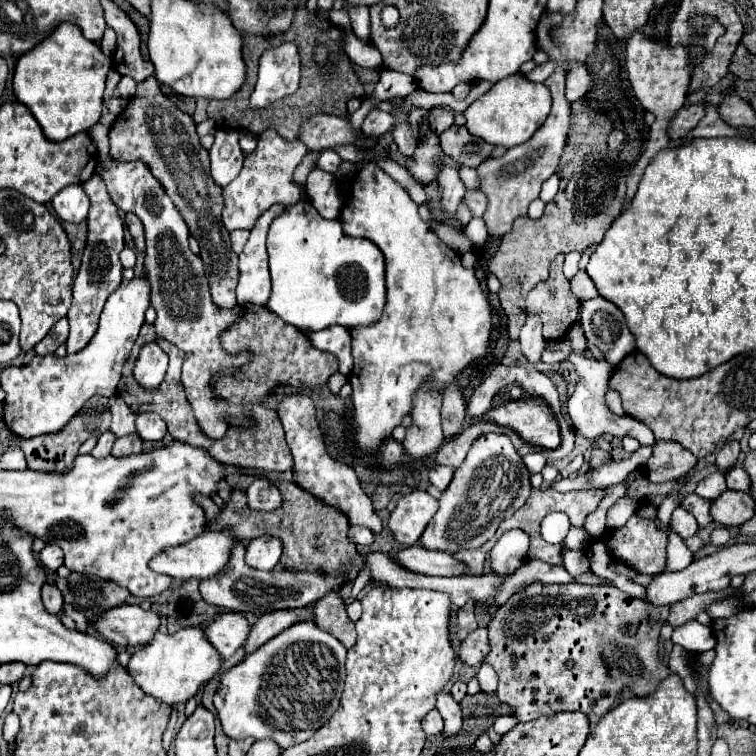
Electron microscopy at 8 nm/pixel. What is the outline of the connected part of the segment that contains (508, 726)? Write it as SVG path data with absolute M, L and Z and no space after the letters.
M504 715L504 717L498 717L496 721L494 721L494 729L496 729L496 733L498 735L504 735L504 733L508 733L508 731L512 731L514 727L516 727L516 719L514 719L514 715Z

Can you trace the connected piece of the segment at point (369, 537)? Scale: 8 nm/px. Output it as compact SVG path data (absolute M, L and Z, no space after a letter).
M352 525L348 535L358 545L372 545L372 541L374 541L374 533L368 527L362 527L362 525Z

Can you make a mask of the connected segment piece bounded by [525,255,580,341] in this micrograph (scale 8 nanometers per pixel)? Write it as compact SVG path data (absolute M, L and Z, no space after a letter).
M558 255L550 267L548 281L530 289L525 299L528 315L538 315L544 325L546 341L560 341L578 321L580 301L570 291L570 281L562 273L564 255Z

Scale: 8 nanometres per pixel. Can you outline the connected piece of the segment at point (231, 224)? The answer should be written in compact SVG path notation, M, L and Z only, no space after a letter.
M268 129L260 133L258 147L254 153L246 155L244 167L240 175L228 183L223 190L224 209L222 224L228 231L236 229L252 229L258 217L268 211L272 205L292 205L300 201L302 189L294 181L294 169L308 153L308 147L298 141L286 141L276 131Z

